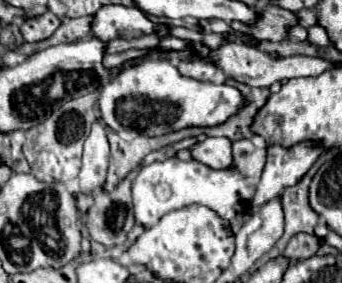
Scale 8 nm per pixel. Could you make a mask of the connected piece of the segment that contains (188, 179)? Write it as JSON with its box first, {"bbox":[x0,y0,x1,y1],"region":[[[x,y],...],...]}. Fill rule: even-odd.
{"bbox":[132,137,268,233],"region":[[[262,137],[242,139],[242,141],[232,143],[234,167],[228,171],[214,171],[198,161],[186,163],[186,161],[180,161],[178,157],[172,157],[172,159],[166,159],[160,163],[156,161],[156,163],[142,167],[132,185],[136,223],[140,223],[144,227],[152,227],[168,211],[180,209],[180,207],[186,207],[192,203],[200,203],[200,205],[208,205],[220,217],[228,219],[232,225],[232,231],[236,233],[244,221],[244,213],[254,197],[256,185],[264,171],[266,149],[268,149],[268,143]]]}

